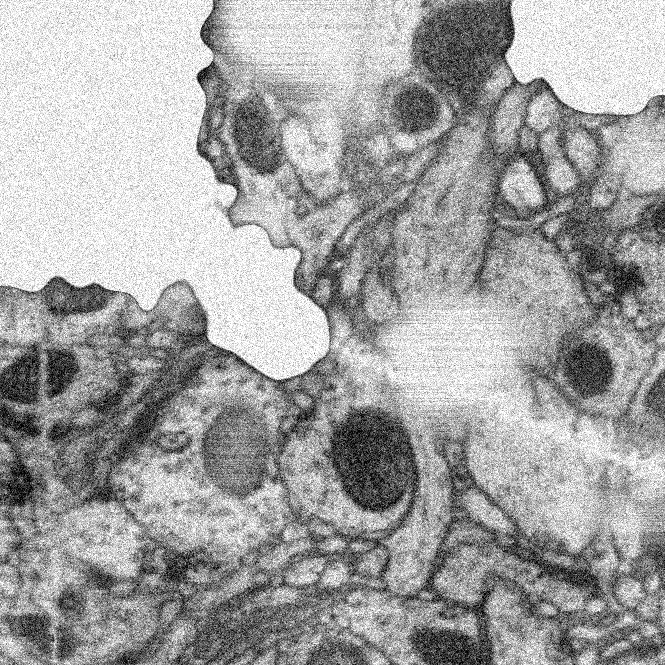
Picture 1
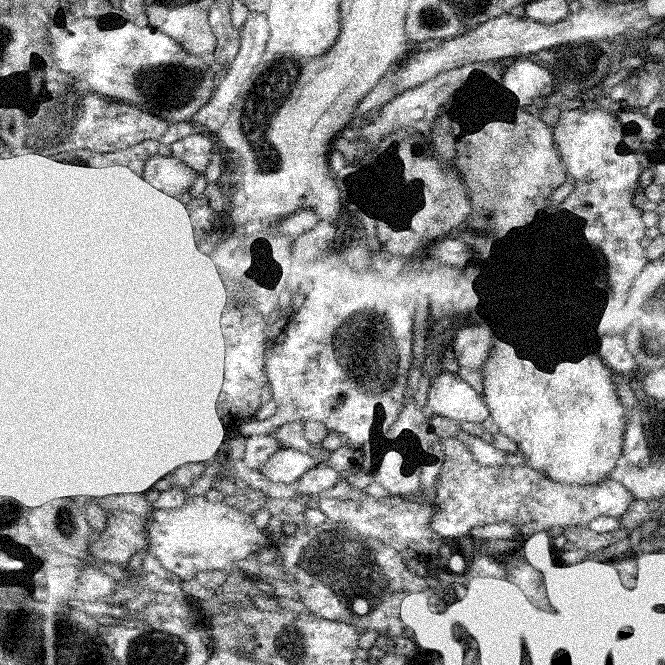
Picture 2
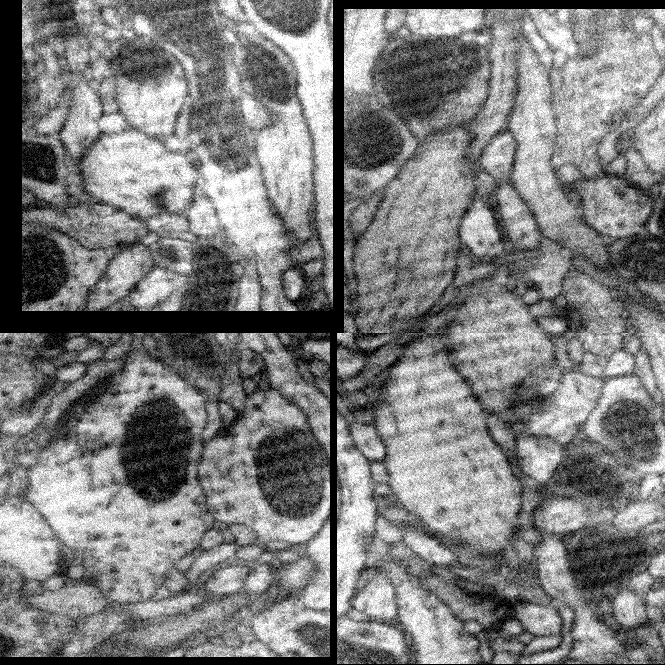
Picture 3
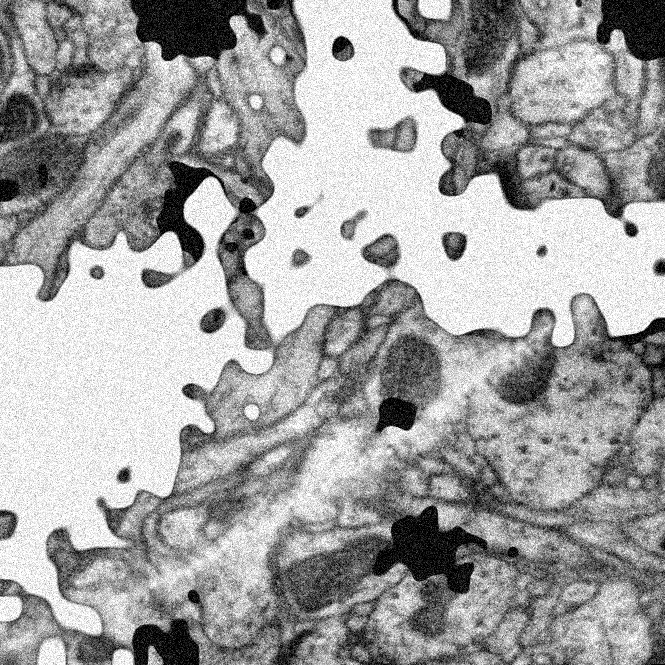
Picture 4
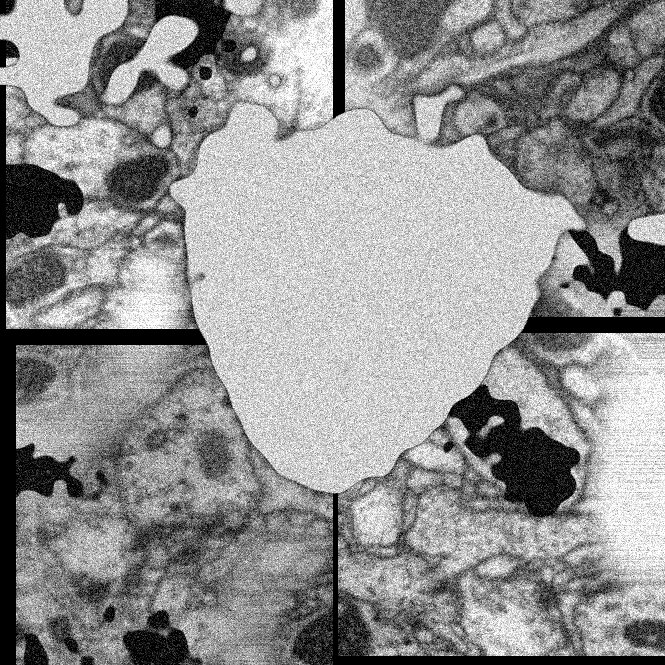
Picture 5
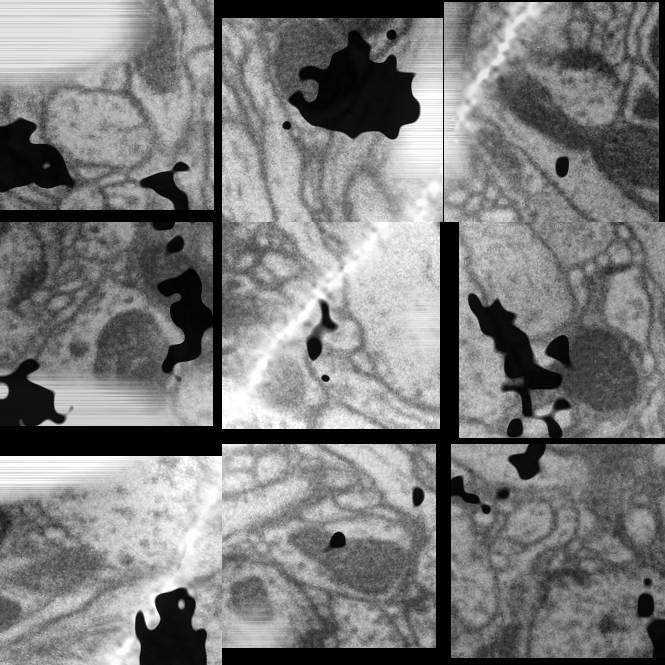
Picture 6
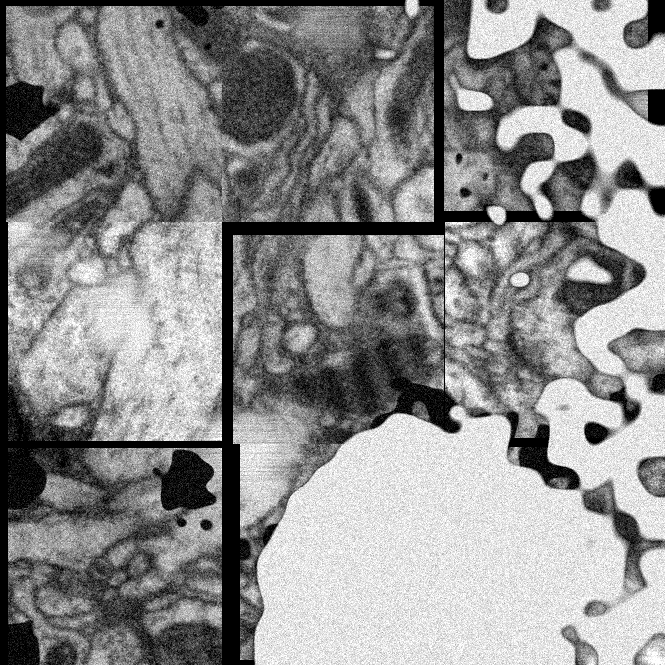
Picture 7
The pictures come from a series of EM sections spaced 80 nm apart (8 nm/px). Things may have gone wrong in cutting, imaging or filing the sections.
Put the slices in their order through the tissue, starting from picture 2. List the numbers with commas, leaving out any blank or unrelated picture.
2, 5, 1, 3, 4, 6, 7

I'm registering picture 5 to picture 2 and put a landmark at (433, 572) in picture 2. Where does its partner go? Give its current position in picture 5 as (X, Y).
(422, 623)

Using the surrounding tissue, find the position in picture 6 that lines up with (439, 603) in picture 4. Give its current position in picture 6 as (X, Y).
(248, 599)

